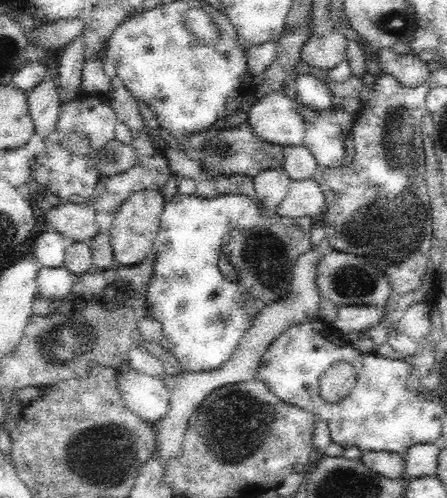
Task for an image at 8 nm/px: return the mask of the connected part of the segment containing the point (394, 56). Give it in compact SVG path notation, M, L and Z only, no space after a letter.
M382 49L375 56L382 74L389 74L398 80L399 84L408 88L416 88L424 84L430 76L428 63L418 57L418 53L410 51L398 54L392 49Z

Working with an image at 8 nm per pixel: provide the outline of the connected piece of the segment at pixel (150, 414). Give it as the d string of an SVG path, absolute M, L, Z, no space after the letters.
M132 367L128 372L118 372L117 387L121 398L124 400L126 409L146 422L154 423L164 418L169 410L169 390L163 379L154 375L142 374Z

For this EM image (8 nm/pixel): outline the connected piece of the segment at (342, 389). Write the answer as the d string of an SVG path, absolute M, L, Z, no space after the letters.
M336 361L319 378L318 388L322 400L334 404L355 393L356 375L351 363Z

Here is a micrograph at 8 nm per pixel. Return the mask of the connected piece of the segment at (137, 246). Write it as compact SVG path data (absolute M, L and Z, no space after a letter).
M144 188L133 192L119 206L115 214L113 225L109 228L108 243L113 249L115 264L130 267L141 265L152 252L153 240L159 231L159 220L165 205L164 195L160 189Z

